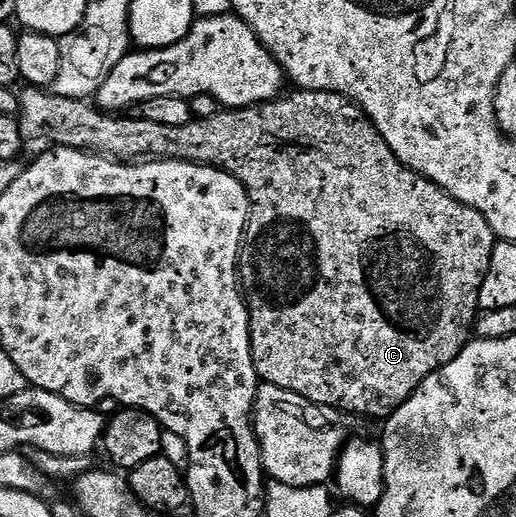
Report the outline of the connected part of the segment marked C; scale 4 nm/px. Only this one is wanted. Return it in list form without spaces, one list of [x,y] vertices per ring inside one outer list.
[[[26,87],[23,90],[18,93],[16,118],[23,138],[50,141],[46,143],[54,147],[80,149],[123,163],[150,158],[212,165],[215,169],[232,174],[244,186],[250,200],[250,218],[246,224],[246,232],[242,235],[242,252],[238,255],[238,279],[250,312],[250,346],[254,366],[265,384],[284,387],[296,395],[304,395],[304,399],[312,403],[339,409],[341,413],[351,414],[358,419],[385,419],[417,391],[420,383],[424,383],[428,375],[452,363],[452,359],[456,359],[456,355],[460,355],[460,351],[471,340],[472,330],[480,313],[480,287],[488,275],[492,251],[496,244],[492,227],[488,227],[488,219],[484,219],[480,211],[457,201],[454,196],[444,192],[428,178],[412,172],[391,151],[388,143],[378,133],[374,122],[369,120],[349,97],[344,97],[341,93],[316,93],[312,89],[304,89],[290,94],[287,92],[272,101],[263,101],[260,105],[226,109],[212,115],[212,119],[192,119],[184,127],[164,127],[164,123],[143,121],[133,116],[126,117],[130,115],[107,115],[89,100],[64,99],[53,91],[43,91],[38,87]]]

